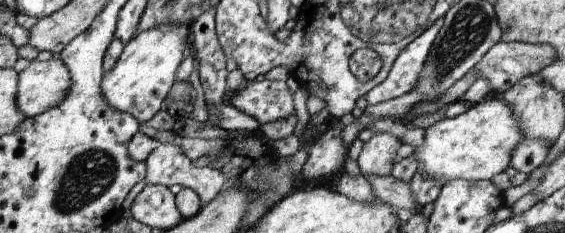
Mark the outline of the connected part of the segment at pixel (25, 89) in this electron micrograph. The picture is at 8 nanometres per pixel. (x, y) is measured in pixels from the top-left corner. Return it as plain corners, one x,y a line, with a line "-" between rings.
50,59
44,62
32,60
30,65
19,73
19,107
23,109
28,118
38,117
45,111
60,107
64,99
71,94
71,69
62,59

